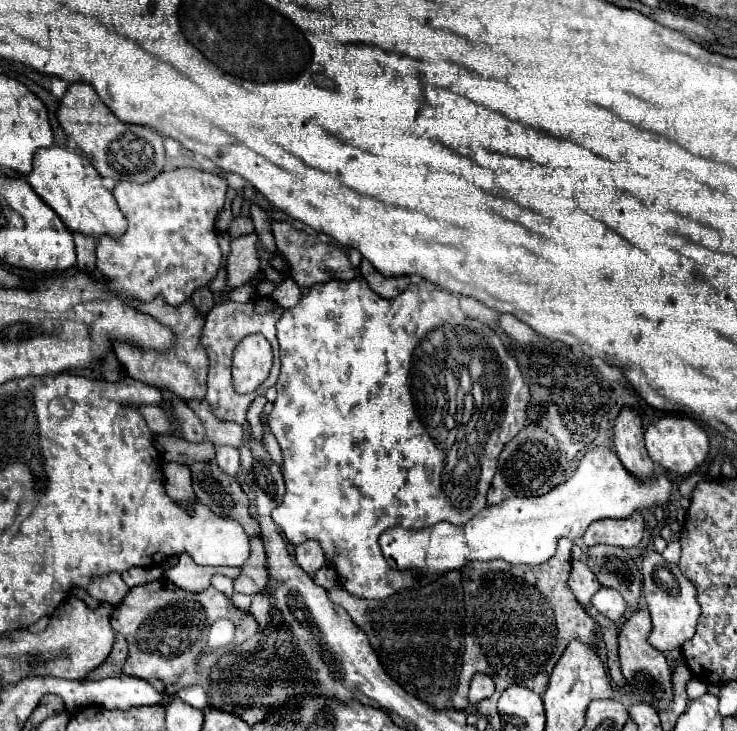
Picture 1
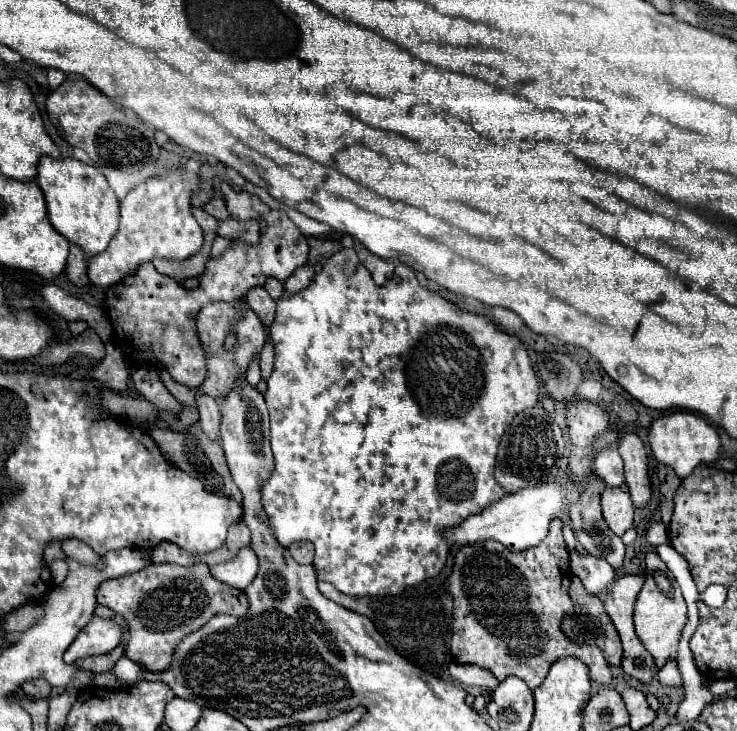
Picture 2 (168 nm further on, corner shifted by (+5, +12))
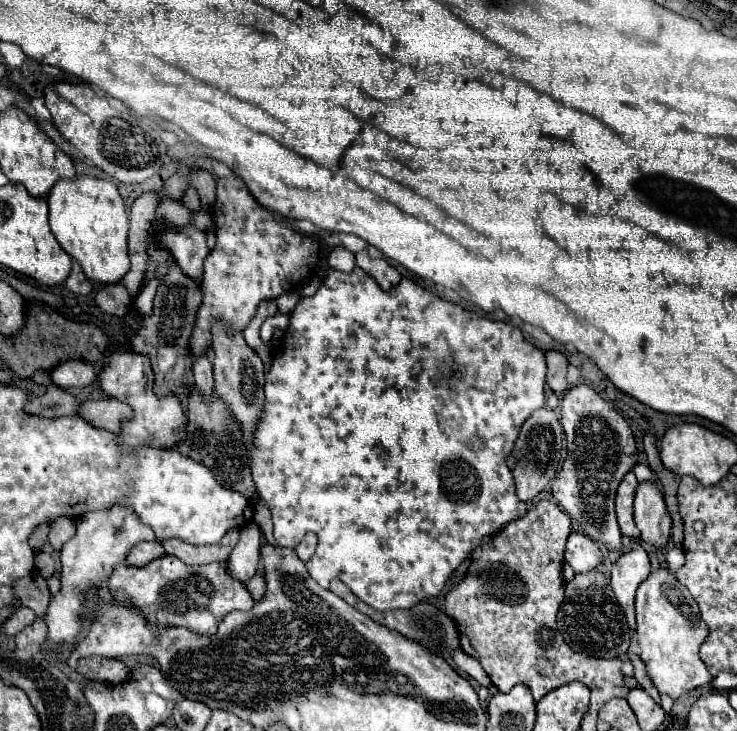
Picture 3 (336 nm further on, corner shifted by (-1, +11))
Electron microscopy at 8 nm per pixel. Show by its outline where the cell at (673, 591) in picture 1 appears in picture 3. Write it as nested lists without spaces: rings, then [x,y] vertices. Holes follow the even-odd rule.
[[[658,569],[640,583],[636,591],[636,641],[646,673],[660,695],[670,695],[676,701],[684,691],[702,687],[714,679],[698,655],[706,637],[708,627],[700,617],[694,597],[668,569]]]

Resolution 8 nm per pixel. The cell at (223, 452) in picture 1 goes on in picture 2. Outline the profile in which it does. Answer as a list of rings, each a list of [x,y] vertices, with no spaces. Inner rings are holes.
[[[200,396],[198,398],[198,410],[200,410],[200,424],[204,434],[216,442],[220,440],[220,408],[218,402],[210,396]]]

